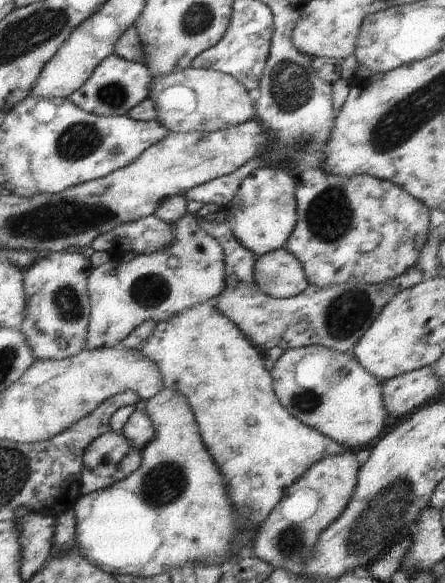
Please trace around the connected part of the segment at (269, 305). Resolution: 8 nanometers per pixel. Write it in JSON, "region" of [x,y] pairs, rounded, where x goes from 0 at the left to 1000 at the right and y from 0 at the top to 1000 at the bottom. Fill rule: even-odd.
{"region":[[[461,352],[438,355],[436,372],[447,391],[479,407],[501,427],[506,496],[492,503],[492,509],[474,515],[479,527],[519,547],[546,568],[546,575],[591,602],[620,593],[649,600],[710,590],[762,604],[789,604],[879,509],[953,482],[951,468],[930,456],[906,472],[849,489],[796,484],[715,492],[697,487],[665,509],[620,513],[578,494],[569,458],[582,437],[528,410],[517,384],[506,377],[506,365],[497,365],[483,352]]]}

